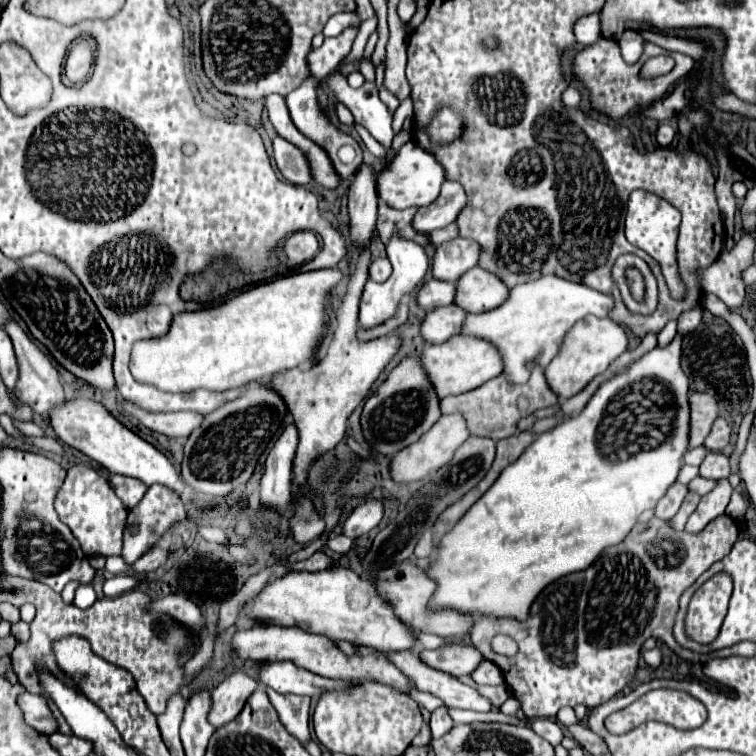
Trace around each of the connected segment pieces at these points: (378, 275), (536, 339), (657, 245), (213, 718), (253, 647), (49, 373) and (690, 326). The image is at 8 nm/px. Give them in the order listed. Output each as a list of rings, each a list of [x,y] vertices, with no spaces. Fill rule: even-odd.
[[[374,259],[374,261],[370,263],[370,279],[372,279],[372,281],[382,283],[382,281],[386,281],[390,275],[392,275],[392,265],[388,263],[388,259]]]
[[[544,275],[536,281],[528,281],[512,287],[510,297],[496,309],[486,313],[468,315],[468,327],[462,333],[492,339],[504,355],[504,373],[512,383],[526,383],[532,367],[546,367],[558,353],[564,335],[574,327],[576,321],[586,315],[606,317],[614,307],[614,297],[590,289],[582,283],[572,283],[556,275]]]
[[[636,189],[630,193],[628,213],[626,213],[626,239],[634,247],[644,249],[650,257],[654,257],[660,263],[666,283],[670,285],[670,291],[676,295],[676,299],[680,299],[680,295],[684,295],[684,285],[678,279],[678,267],[676,267],[678,225],[680,225],[680,211],[674,205],[670,205],[668,201],[664,201],[662,197],[650,193],[650,191]]]
[[[242,671],[224,679],[212,691],[212,705],[210,705],[210,713],[208,713],[208,721],[212,723],[212,727],[220,729],[226,723],[230,723],[232,719],[236,719],[238,713],[242,711],[246,699],[254,693],[256,687],[258,687],[256,679],[248,677]]]
[[[256,625],[252,629],[244,629],[244,631],[236,631],[232,645],[236,649],[236,653],[244,659],[252,659],[252,661],[274,661],[274,659],[288,659],[294,661],[298,667],[308,669],[316,675],[328,677],[328,679],[344,679],[344,681],[378,681],[384,683],[400,693],[408,693],[410,689],[414,689],[412,681],[384,655],[384,653],[374,653],[374,655],[352,655],[346,657],[338,645],[334,641],[330,641],[324,635],[316,635],[316,633],[308,633],[300,627],[278,627],[278,625]]]
[[[14,319],[4,323],[4,331],[12,339],[12,345],[14,345],[14,351],[16,351],[16,359],[18,359],[18,365],[20,365],[20,379],[18,379],[18,385],[16,385],[16,391],[14,391],[16,397],[20,401],[28,403],[34,409],[34,413],[38,413],[42,417],[50,417],[50,411],[54,407],[58,407],[60,403],[66,403],[66,395],[64,395],[60,377],[58,377],[58,371],[52,367],[50,359],[30,341],[28,335]]]
[[[696,303],[690,311],[684,311],[684,313],[678,317],[678,333],[686,335],[686,333],[694,331],[694,329],[700,325],[700,321],[702,321],[702,313],[704,313],[702,303]]]

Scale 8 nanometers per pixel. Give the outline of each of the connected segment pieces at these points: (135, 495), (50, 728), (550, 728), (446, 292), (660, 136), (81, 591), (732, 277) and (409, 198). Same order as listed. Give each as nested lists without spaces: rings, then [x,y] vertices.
[[[112,475],[110,485],[126,509],[132,509],[144,497],[144,491],[146,491],[146,487],[138,479],[124,477],[124,475]]]
[[[24,691],[24,693],[18,697],[18,707],[22,709],[24,721],[26,721],[32,729],[36,729],[38,733],[50,735],[50,733],[56,731],[54,715],[48,711],[46,699],[44,699],[42,695],[32,695],[32,693]]]
[[[532,719],[530,721],[530,727],[540,735],[540,737],[544,737],[550,745],[560,745],[560,741],[562,741],[562,729],[560,729],[560,725],[554,721],[554,719]]]
[[[430,279],[418,293],[418,305],[426,311],[432,311],[440,305],[452,305],[456,297],[456,283]]]
[[[661,124],[658,126],[658,131],[656,131],[656,139],[662,147],[668,147],[672,143],[673,139],[677,134],[676,129],[674,129],[669,124]]]
[[[80,585],[76,589],[76,599],[74,599],[74,605],[80,607],[80,609],[88,609],[92,607],[96,601],[96,593],[92,589],[92,585]]]
[[[744,235],[734,249],[722,251],[720,257],[706,269],[698,269],[698,283],[702,291],[718,295],[730,309],[738,309],[744,303],[746,289],[740,273],[752,265],[754,237]]]
[[[408,141],[396,155],[390,167],[382,169],[378,175],[378,195],[384,203],[388,203],[394,209],[406,209],[406,207],[424,207],[438,199],[440,187],[446,181],[446,169],[438,163],[434,155],[418,147],[414,141]]]

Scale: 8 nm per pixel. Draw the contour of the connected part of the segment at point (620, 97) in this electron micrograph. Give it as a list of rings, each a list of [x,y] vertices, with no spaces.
[[[600,39],[600,43],[594,43],[592,47],[586,47],[582,49],[578,55],[576,55],[576,65],[574,65],[574,71],[578,75],[578,79],[590,89],[592,93],[592,105],[610,115],[613,121],[619,121],[631,112],[635,107],[640,105],[650,104],[658,99],[664,97],[666,89],[676,83],[678,79],[686,77],[692,67],[694,67],[694,59],[688,57],[688,55],[680,55],[680,53],[672,53],[672,59],[676,61],[674,65],[674,71],[670,71],[668,75],[662,75],[662,77],[656,77],[656,79],[650,79],[650,81],[644,81],[638,77],[638,71],[640,67],[650,59],[650,57],[656,57],[656,55],[662,55],[662,47],[658,45],[644,45],[644,53],[640,57],[638,63],[634,65],[628,65],[622,55],[620,55],[620,47],[614,39]]]

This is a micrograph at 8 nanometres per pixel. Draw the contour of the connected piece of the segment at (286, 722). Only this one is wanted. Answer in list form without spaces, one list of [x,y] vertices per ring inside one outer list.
[[[268,691],[268,697],[278,711],[282,725],[300,741],[306,743],[310,739],[310,697],[302,695],[276,695],[276,691]]]

